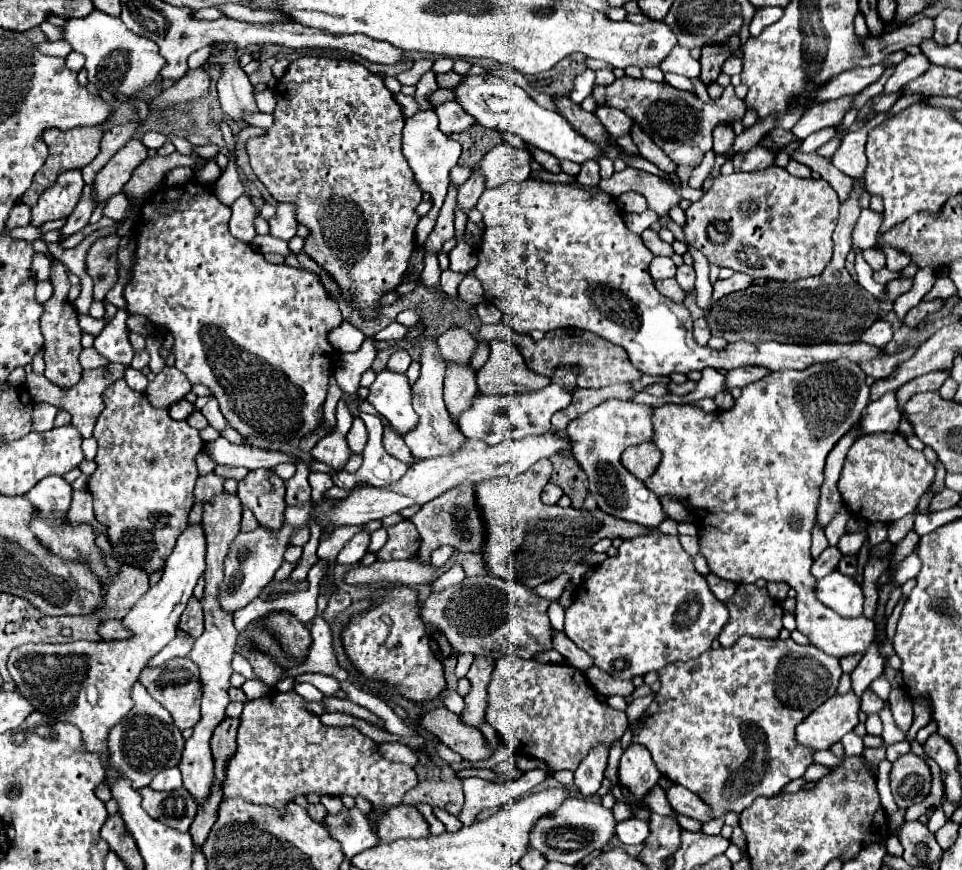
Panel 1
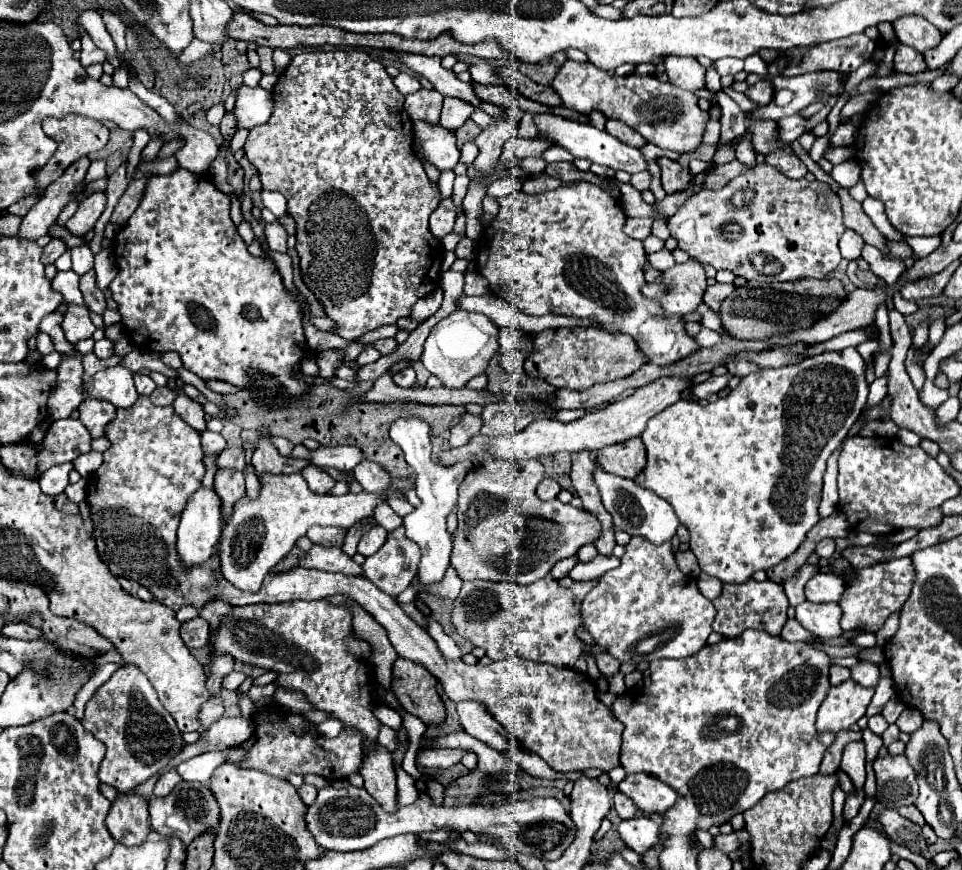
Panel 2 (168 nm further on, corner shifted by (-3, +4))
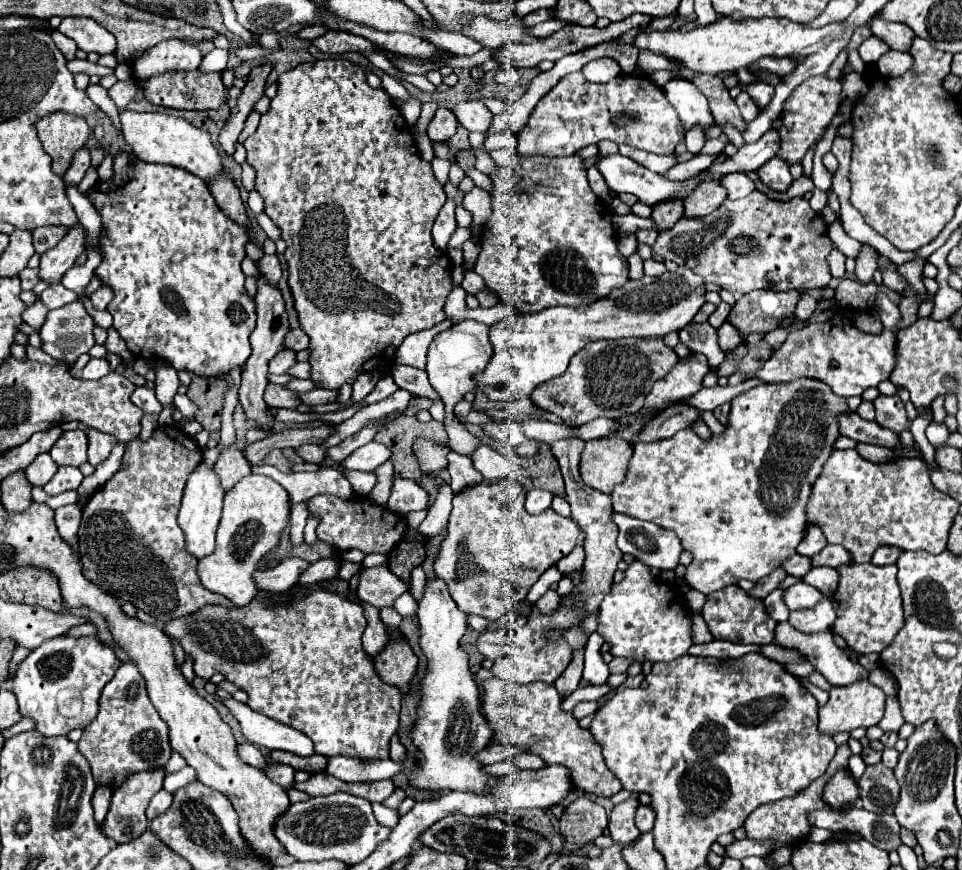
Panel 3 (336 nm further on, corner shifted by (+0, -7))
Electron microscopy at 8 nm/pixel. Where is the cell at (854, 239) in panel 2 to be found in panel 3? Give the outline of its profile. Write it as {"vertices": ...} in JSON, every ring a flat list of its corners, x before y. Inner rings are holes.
{"vertices":[[833,250,829,254,827,264,829,264,829,270,831,270,833,278,843,278,843,274,845,274,845,256,839,250]]}

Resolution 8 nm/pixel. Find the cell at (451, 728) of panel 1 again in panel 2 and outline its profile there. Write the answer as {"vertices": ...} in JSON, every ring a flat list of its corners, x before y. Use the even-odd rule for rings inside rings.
{"vertices":[[398,657,392,669,392,693,408,713,426,725,444,725,446,707,436,693,436,677,422,665]]}

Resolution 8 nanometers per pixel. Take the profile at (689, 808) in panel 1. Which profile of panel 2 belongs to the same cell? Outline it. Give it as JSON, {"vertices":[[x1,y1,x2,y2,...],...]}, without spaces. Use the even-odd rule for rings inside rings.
{"vertices":[[632,773,618,785,618,789,628,795,634,805,644,813,664,813,678,801,678,793,664,785,664,781,656,781,656,777,648,773]]}

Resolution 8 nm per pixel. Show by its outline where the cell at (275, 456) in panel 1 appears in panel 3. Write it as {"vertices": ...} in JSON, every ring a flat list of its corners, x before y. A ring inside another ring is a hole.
{"vertices":[[369,442,361,448,357,448,349,458,343,460,343,466,349,470,363,470,363,472,373,472,377,466,387,462,391,458,391,452,385,444,379,442]]}

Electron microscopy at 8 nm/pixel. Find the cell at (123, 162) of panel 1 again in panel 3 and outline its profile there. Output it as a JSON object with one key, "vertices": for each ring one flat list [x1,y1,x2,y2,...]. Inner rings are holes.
{"vertices":[[81,224,69,228,69,232,61,238,61,242,41,254,41,280,47,284,59,284,63,274,75,264,77,256,85,252,85,230]]}

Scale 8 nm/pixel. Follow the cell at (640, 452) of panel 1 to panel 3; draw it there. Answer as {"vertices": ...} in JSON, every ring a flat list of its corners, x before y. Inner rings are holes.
{"vertices":[[617,436,589,440,579,458,579,474,581,480,601,490,603,494,611,494,615,484,621,484,627,472,627,464,633,456,633,450,627,440]]}

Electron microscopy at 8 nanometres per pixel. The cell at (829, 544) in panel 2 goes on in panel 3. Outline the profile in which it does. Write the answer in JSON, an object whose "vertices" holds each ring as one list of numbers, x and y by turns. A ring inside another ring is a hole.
{"vertices":[[795,554,791,560,785,560,785,564,781,564,781,568,783,568,789,576,803,578,803,576,811,570,811,560,809,560,807,556]]}

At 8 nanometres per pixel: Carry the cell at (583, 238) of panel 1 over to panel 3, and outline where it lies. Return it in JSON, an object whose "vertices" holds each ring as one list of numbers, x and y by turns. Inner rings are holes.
{"vertices":[[531,156,531,158,519,158,517,166,499,166,493,174,489,174,491,178,491,216,487,218,485,226,483,226,483,234,481,234,481,254,477,258,475,264,475,272,479,276,485,278,487,288,491,288,505,304,513,306,519,314,527,314,527,312,541,312,543,308,549,306,559,306,559,304,567,304,567,306,579,306,579,304,591,304,603,296,607,296,613,288,625,284,629,280,627,272,627,258,623,258,617,250,617,230,611,224,611,210,605,208,601,204,601,200,593,194,593,190,587,184,587,172,583,166,583,158,581,156,567,156,567,158,545,158,545,156]]}

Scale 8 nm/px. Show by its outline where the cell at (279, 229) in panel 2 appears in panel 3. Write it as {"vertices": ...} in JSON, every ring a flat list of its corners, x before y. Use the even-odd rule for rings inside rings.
{"vertices":[[265,254,265,256,257,262,257,266,259,266,259,272,265,276,265,280,269,280,269,284,277,286,279,278,281,278,281,264,279,264,277,256,275,256,275,254,273,254,273,256,267,256,267,254]]}

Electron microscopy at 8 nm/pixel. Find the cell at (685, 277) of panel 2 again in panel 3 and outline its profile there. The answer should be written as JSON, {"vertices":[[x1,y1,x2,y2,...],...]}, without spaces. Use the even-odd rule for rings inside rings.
{"vertices":[[679,266,677,272,665,272,661,278,649,278,643,276,639,280,627,280,621,288,615,288,605,300,597,300,593,304,585,304,585,308,569,308,569,306,555,306,545,308,541,312,533,314,511,314,503,318,501,322,495,322,489,328,489,340,493,346,493,356,489,358,489,364,485,370,475,378,475,388,481,390,489,400,495,402,515,402,519,398,531,398,531,392,557,376,561,376,569,360,585,348,593,340,609,340,609,338,625,338,625,336,637,336,637,338,663,338,669,332,677,332,685,328,697,310,705,304,705,280,697,276,693,270]]}

